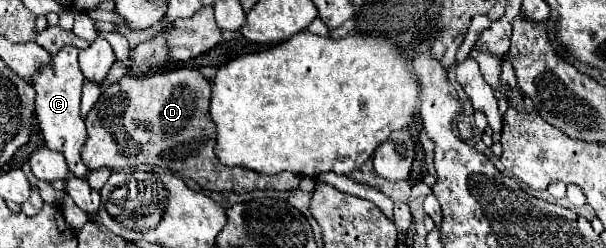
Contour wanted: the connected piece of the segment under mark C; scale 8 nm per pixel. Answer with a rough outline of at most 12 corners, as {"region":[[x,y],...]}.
{"region":[[63,47],[33,87],[47,147],[87,179],[83,71]]}

